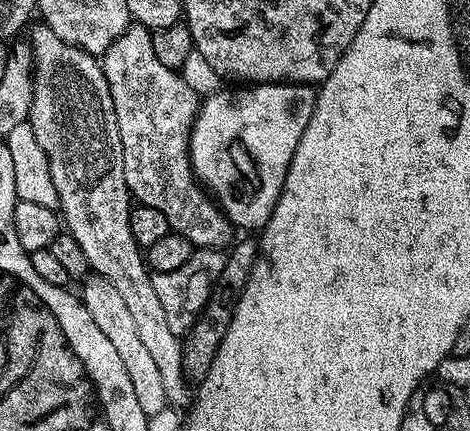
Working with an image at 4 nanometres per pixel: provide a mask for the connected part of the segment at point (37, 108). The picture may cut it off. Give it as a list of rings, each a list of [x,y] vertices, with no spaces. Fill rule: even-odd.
[[[36,24],[35,29],[30,29],[32,32],[29,37],[35,63],[35,85],[29,123],[37,138],[37,146],[41,146],[47,159],[49,184],[52,189],[55,187],[55,196],[59,199],[57,208],[61,213],[62,223],[66,231],[70,232],[73,238],[77,238],[81,250],[85,250],[85,258],[89,258],[91,272],[109,278],[109,282],[113,282],[113,287],[120,292],[121,299],[131,311],[141,343],[145,345],[161,373],[168,405],[172,409],[186,409],[193,399],[193,388],[183,375],[183,345],[180,337],[175,336],[173,330],[169,330],[165,310],[151,285],[152,273],[129,226],[133,197],[125,182],[121,130],[117,130],[117,114],[113,110],[113,98],[109,94],[109,82],[103,73],[103,65],[85,50],[57,38],[57,34],[47,24]]]

